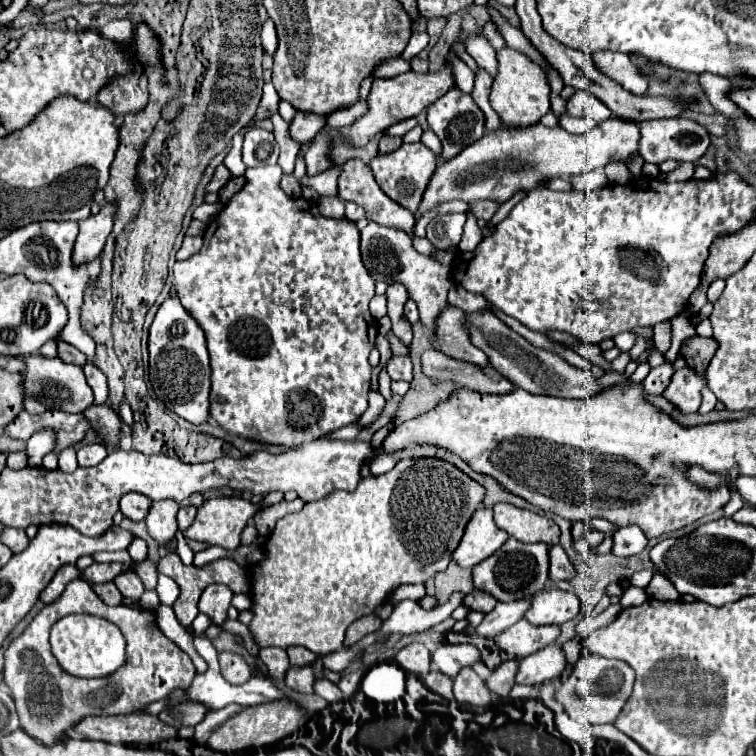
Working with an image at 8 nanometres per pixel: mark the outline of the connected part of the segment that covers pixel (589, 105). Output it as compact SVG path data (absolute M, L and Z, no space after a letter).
M576 90L576 94L568 100L568 112L572 116L590 118L594 122L604 122L606 118L612 116L612 112L596 96L582 90Z

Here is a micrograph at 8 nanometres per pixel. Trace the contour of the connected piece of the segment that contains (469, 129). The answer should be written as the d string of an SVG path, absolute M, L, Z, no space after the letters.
M452 88L448 94L438 98L430 108L428 108L428 126L438 134L442 142L442 162L458 156L466 146L476 142L478 138L484 136L484 114L482 110L474 104L472 96L460 92L458 88Z

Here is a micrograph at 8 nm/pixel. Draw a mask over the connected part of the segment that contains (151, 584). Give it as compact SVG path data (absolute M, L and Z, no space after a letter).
M150 560L140 562L140 566L136 568L136 572L138 572L138 576L142 578L146 590L154 590L154 588L156 588L156 576L158 576L158 572L154 570L154 564L152 564Z

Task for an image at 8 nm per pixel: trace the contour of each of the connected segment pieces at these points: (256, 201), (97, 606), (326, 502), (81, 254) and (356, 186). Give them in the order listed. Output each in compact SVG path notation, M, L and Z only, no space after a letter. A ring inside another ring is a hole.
M258 166L246 170L246 184L240 192L236 192L230 202L220 212L218 220L206 230L204 246L198 254L190 256L184 262L174 264L174 286L178 298L186 312L198 320L200 328L206 334L208 352L210 352L210 368L212 368L212 392L210 392L210 416L226 430L268 444L280 446L300 446L304 442L312 442L316 438L326 436L332 430L348 426L356 422L368 408L368 390L370 390L370 374L372 366L368 362L368 354L374 348L374 338L378 334L378 322L368 312L368 302L374 296L374 280L364 268L360 260L360 232L350 220L332 220L324 218L318 212L318 204L314 200L292 198L280 188L280 166Z
M72 580L56 602L44 606L24 634L12 640L4 658L4 682L14 698L20 728L44 744L56 744L62 740L66 732L82 720L82 716L138 712L138 708L146 708L146 704L152 704L154 700L164 700L176 688L188 688L196 676L190 656L160 632L154 624L152 612L132 610L122 604L106 606L84 580ZM76 612L106 618L122 630L128 644L128 662L118 672L106 678L76 678L64 672L56 658L50 656L48 632L52 624L62 616Z
M420 458L420 460L400 460L388 474L384 476L368 476L364 480L360 480L358 488L354 492L334 492L330 496L324 496L322 500L314 500L308 502L300 512L294 514L286 514L284 518L280 518L274 526L274 530L268 534L266 538L266 558L246 566L248 570L248 578L250 578L250 598L252 598L252 620L248 624L250 636L256 642L258 648L266 648L266 646L280 646L280 648L290 648L290 646L304 646L308 650L312 650L314 654L332 654L336 650L342 648L344 642L344 632L346 628L362 618L372 614L380 604L386 602L386 598L392 594L394 588L402 586L402 584L420 584L426 582L428 578L432 578L434 574L446 570L452 552L456 550L456 546L460 544L460 538L464 534L466 522L470 520L472 512L476 510L476 506L482 502L484 498L484 488L480 484L476 484L472 478L468 478L464 472L460 472L458 468L454 468L448 462L442 460L434 460L434 458Z
M104 206L100 208L100 212L96 216L90 216L82 222L78 222L80 232L74 244L74 252L72 252L72 260L80 266L86 262L92 262L100 256L106 236L112 232L112 214L114 214L114 206Z
M352 158L348 160L346 164L342 164L342 174L340 174L340 180L338 180L338 196L342 200L348 200L348 202L356 202L358 206L362 206L366 210L366 218L376 222L376 224L382 224L382 226L390 226L390 228L398 228L398 230L404 230L406 234L414 234L414 226L416 226L416 216L412 212L408 212L406 208L402 208L400 204L394 204L376 184L372 172L370 172L370 166L364 164L362 160L358 158Z

